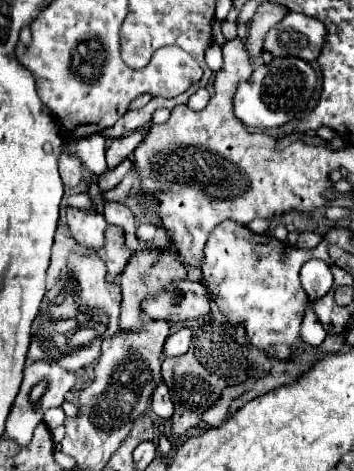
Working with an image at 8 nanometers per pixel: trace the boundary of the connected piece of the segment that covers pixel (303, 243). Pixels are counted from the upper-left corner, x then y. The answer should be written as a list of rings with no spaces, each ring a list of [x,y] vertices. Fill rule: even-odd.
[[[305,231],[305,233],[299,233],[299,239],[297,239],[295,247],[297,249],[313,249],[319,241],[321,241],[321,235],[317,235],[313,231]]]

